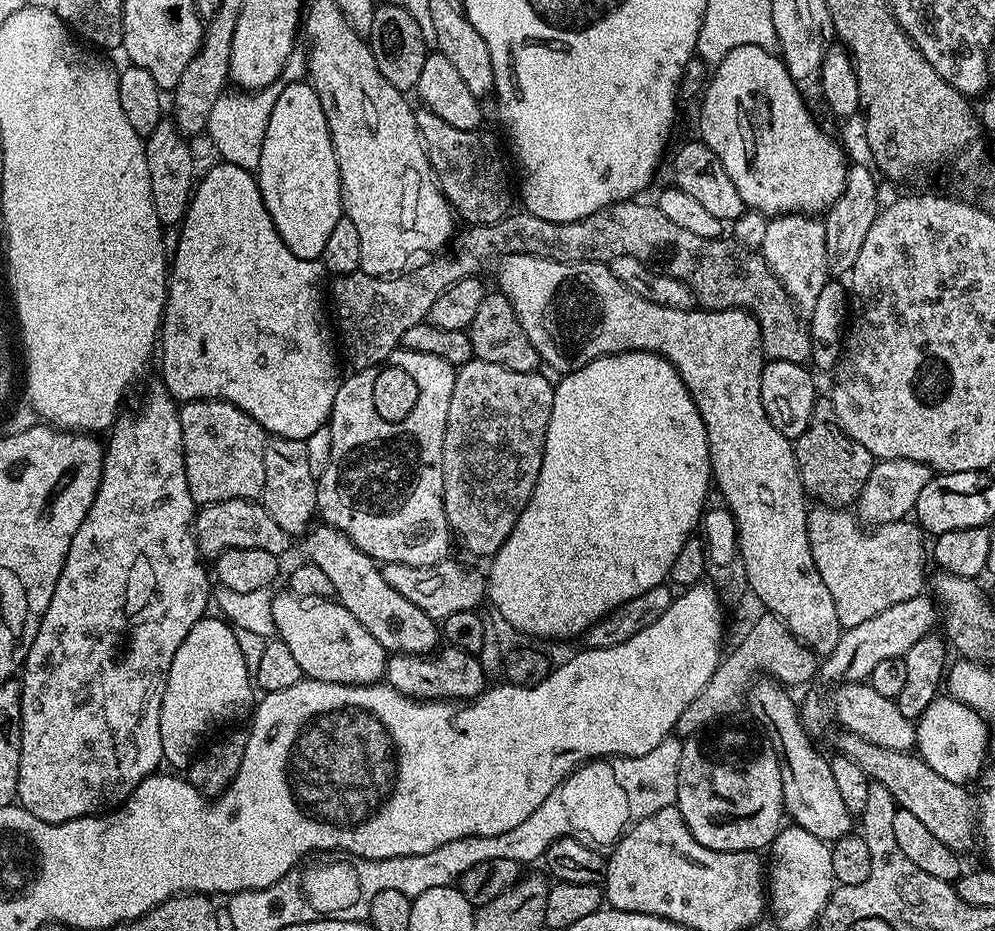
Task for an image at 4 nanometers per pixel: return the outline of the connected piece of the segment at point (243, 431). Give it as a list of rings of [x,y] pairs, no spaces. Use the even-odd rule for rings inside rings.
[[[189,400],[180,408],[180,425],[184,435],[184,469],[193,501],[251,500],[261,495],[266,482],[264,448],[266,433],[263,426],[248,414],[225,400]]]

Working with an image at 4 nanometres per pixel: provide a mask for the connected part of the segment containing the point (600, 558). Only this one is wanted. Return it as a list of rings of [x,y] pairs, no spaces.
[[[618,352],[618,353],[616,353],[616,355],[615,355],[615,356],[599,356],[599,357],[598,357],[598,358],[597,358],[597,359],[596,359],[596,360],[592,360],[592,361],[590,361],[590,362],[589,362],[589,363],[588,363],[588,364],[587,364],[587,365],[586,365],[586,366],[582,366],[582,367],[581,367],[581,368],[579,368],[579,370],[578,370],[578,371],[576,371],[576,372],[570,372],[570,373],[567,373],[567,375],[565,375],[565,376],[564,376],[564,377],[563,377],[563,379],[561,379],[561,380],[564,380],[564,381],[562,381],[562,382],[561,382],[561,384],[559,384],[559,383],[557,383],[557,384],[556,384],[556,385],[555,385],[555,388],[554,388],[554,402],[553,402],[553,403],[552,403],[552,413],[551,413],[551,414],[550,414],[550,426],[549,426],[549,427],[548,427],[548,433],[547,433],[547,434],[546,434],[546,446],[545,446],[545,447],[544,447],[544,457],[543,457],[543,458],[542,458],[542,470],[541,470],[541,471],[540,471],[540,473],[539,473],[539,474],[538,474],[538,482],[537,482],[537,483],[536,483],[536,485],[535,485],[535,486],[534,486],[534,490],[533,490],[533,491],[532,491],[532,496],[531,496],[531,497],[530,497],[530,499],[528,499],[528,504],[527,504],[527,506],[526,506],[526,507],[524,507],[524,508],[523,508],[523,509],[522,509],[522,511],[520,511],[520,517],[519,517],[519,518],[518,518],[518,519],[516,519],[516,524],[515,524],[515,525],[514,525],[514,527],[512,527],[512,528],[510,528],[510,529],[507,529],[507,532],[506,532],[506,535],[505,535],[505,536],[508,536],[508,537],[506,537],[506,538],[505,538],[505,540],[504,540],[504,541],[502,541],[502,542],[501,542],[501,544],[498,544],[498,547],[497,547],[497,548],[496,548],[496,549],[495,549],[495,552],[494,552],[494,555],[493,555],[493,556],[492,556],[492,557],[491,557],[491,559],[492,559],[492,558],[493,558],[493,560],[492,560],[492,565],[490,565],[490,566],[489,566],[489,568],[488,568],[488,572],[487,572],[487,571],[486,571],[486,596],[487,596],[487,599],[488,599],[488,600],[489,600],[489,601],[490,601],[490,604],[491,604],[491,600],[492,600],[492,604],[493,604],[493,606],[494,606],[494,607],[496,607],[496,612],[497,612],[497,614],[498,614],[498,615],[500,615],[500,616],[501,616],[501,618],[502,618],[502,619],[504,619],[504,620],[505,620],[505,622],[506,622],[506,623],[508,623],[508,624],[509,624],[509,626],[510,626],[510,627],[512,627],[512,628],[517,628],[517,630],[518,630],[518,631],[520,631],[520,632],[525,632],[525,634],[526,634],[526,635],[528,635],[528,636],[537,636],[537,638],[538,638],[538,639],[540,639],[540,640],[572,640],[572,639],[574,639],[574,638],[575,638],[575,636],[580,636],[580,635],[581,635],[581,636],[580,636],[580,637],[583,637],[583,636],[584,636],[584,635],[585,635],[585,633],[587,633],[587,632],[588,632],[588,631],[589,631],[589,630],[592,630],[592,629],[595,629],[595,628],[596,628],[596,627],[597,627],[597,625],[596,625],[596,623],[598,623],[598,622],[599,622],[599,620],[600,620],[600,619],[602,619],[602,618],[603,618],[603,616],[608,616],[608,615],[609,615],[609,616],[608,616],[608,617],[611,617],[611,616],[612,616],[612,615],[613,615],[613,613],[615,613],[615,612],[616,612],[616,611],[617,611],[617,610],[619,610],[619,609],[621,609],[621,608],[623,608],[623,607],[624,607],[624,604],[625,604],[625,603],[626,603],[626,602],[630,602],[630,601],[631,601],[631,600],[633,600],[633,599],[634,599],[634,598],[638,598],[638,594],[642,594],[642,593],[643,593],[643,592],[645,592],[645,591],[646,591],[646,590],[654,590],[654,586],[658,586],[658,585],[659,585],[659,584],[662,584],[662,583],[665,583],[665,581],[667,581],[667,580],[668,580],[668,579],[669,579],[669,572],[670,572],[670,570],[671,570],[671,567],[672,567],[672,566],[674,566],[674,562],[675,562],[675,559],[676,559],[676,558],[678,558],[678,556],[679,556],[679,555],[680,555],[680,554],[682,554],[682,550],[683,550],[683,546],[684,546],[684,544],[685,544],[685,543],[687,543],[687,541],[688,541],[688,539],[689,539],[689,537],[691,537],[691,536],[692,536],[692,535],[693,535],[693,533],[695,533],[695,532],[696,532],[696,531],[694,531],[694,530],[695,530],[695,528],[696,528],[696,523],[698,523],[698,522],[699,522],[699,520],[700,520],[700,516],[701,516],[701,520],[702,520],[702,513],[703,513],[703,512],[704,512],[704,511],[705,511],[705,508],[706,508],[706,503],[705,503],[705,504],[704,504],[704,499],[706,499],[706,498],[707,498],[707,496],[708,496],[708,484],[709,484],[709,488],[710,488],[710,485],[711,485],[711,484],[712,484],[712,483],[713,483],[713,479],[712,479],[712,463],[711,463],[711,462],[710,462],[710,454],[709,454],[709,453],[708,453],[708,439],[707,439],[707,438],[706,438],[706,426],[705,426],[705,425],[704,425],[704,423],[703,423],[703,422],[702,422],[702,418],[701,418],[701,417],[700,417],[700,415],[699,415],[699,414],[698,414],[698,408],[697,408],[697,406],[696,406],[696,403],[695,403],[695,402],[694,402],[694,401],[693,401],[693,400],[692,400],[692,396],[691,396],[691,395],[689,395],[689,393],[688,393],[688,388],[687,388],[687,387],[685,387],[685,385],[684,385],[684,383],[683,383],[683,382],[682,382],[682,380],[681,380],[681,378],[680,378],[680,376],[679,376],[679,375],[677,375],[677,373],[676,373],[676,368],[675,368],[675,367],[673,367],[673,365],[672,365],[672,364],[671,364],[671,363],[669,363],[669,361],[668,361],[668,360],[666,360],[666,359],[664,359],[664,358],[663,358],[663,357],[660,357],[660,356],[655,356],[655,355],[653,355],[653,354],[652,354],[652,353],[648,353],[648,352]]]

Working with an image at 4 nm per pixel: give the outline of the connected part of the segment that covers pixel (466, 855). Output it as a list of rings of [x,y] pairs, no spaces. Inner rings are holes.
[[[555,793],[547,795],[543,802],[532,811],[529,811],[518,826],[504,831],[502,835],[492,837],[465,837],[461,840],[455,840],[450,845],[450,851],[447,851],[439,862],[435,875],[425,879],[415,885],[415,893],[420,894],[426,889],[451,885],[459,873],[464,873],[468,868],[476,866],[482,862],[489,863],[498,860],[518,861],[527,864],[538,857],[540,859],[547,853],[549,846],[556,840],[563,839],[566,829],[563,824],[563,809]]]

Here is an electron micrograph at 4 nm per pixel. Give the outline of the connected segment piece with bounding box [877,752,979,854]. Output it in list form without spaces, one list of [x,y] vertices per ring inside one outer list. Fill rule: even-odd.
[[[909,753],[890,754],[881,764],[877,779],[891,790],[899,807],[910,810],[917,815],[927,827],[930,834],[948,849],[961,853],[970,842],[978,822],[979,797],[959,781],[940,775],[920,756]]]

